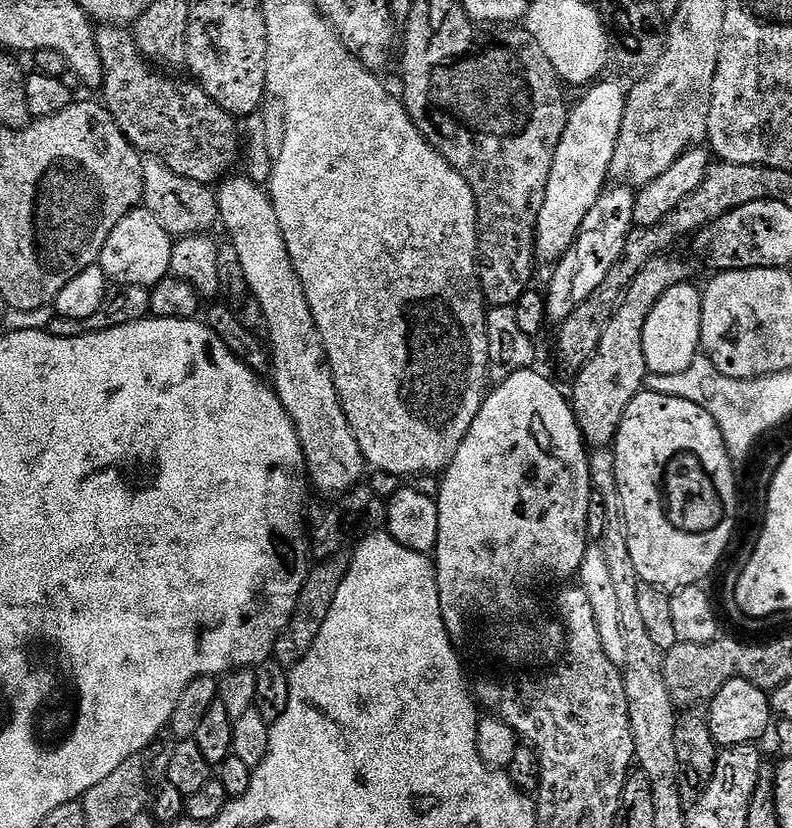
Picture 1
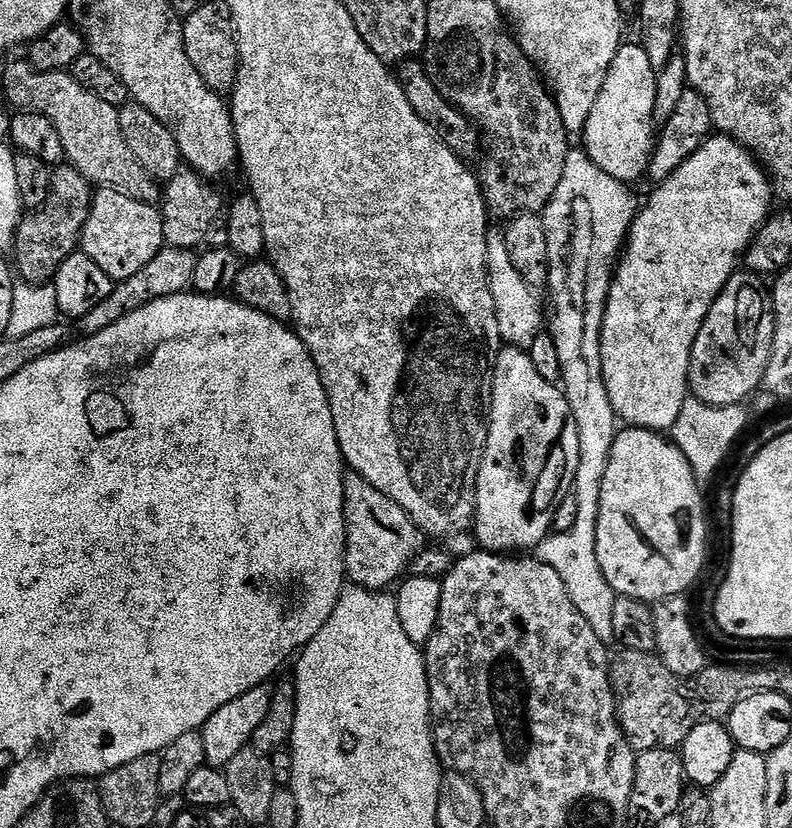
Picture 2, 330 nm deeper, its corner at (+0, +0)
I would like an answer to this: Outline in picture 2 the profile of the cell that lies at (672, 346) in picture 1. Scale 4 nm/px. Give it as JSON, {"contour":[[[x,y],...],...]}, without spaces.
{"contour":[[[723,134],[709,135],[708,139],[674,174],[670,174],[665,180],[659,181],[655,185],[652,197],[648,200],[648,205],[641,207],[635,216],[631,227],[628,229],[626,247],[619,257],[620,265],[616,268],[616,277],[612,280],[612,285],[608,288],[608,305],[603,305],[602,311],[604,320],[600,326],[600,344],[601,344],[601,372],[604,375],[604,385],[606,394],[612,403],[612,409],[617,417],[625,425],[633,428],[651,428],[653,430],[670,430],[678,422],[680,407],[684,401],[689,399],[690,389],[688,387],[688,367],[692,361],[692,347],[696,341],[696,335],[700,329],[700,322],[704,319],[706,311],[705,305],[700,305],[704,299],[709,299],[708,291],[712,288],[712,280],[727,282],[737,271],[742,257],[747,253],[749,244],[756,238],[756,233],[765,227],[768,211],[772,208],[772,196],[774,200],[774,188],[770,183],[770,177],[762,167],[759,159],[753,153],[749,152],[744,145]]]}

